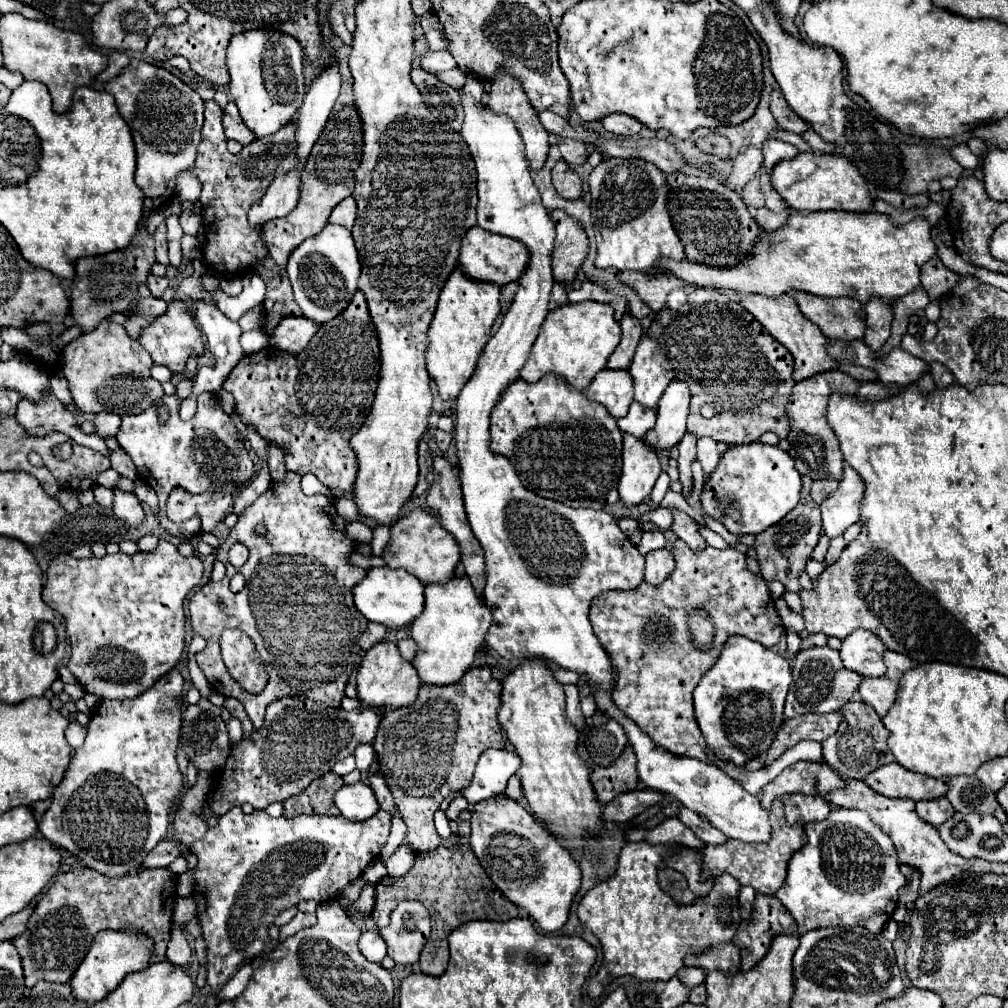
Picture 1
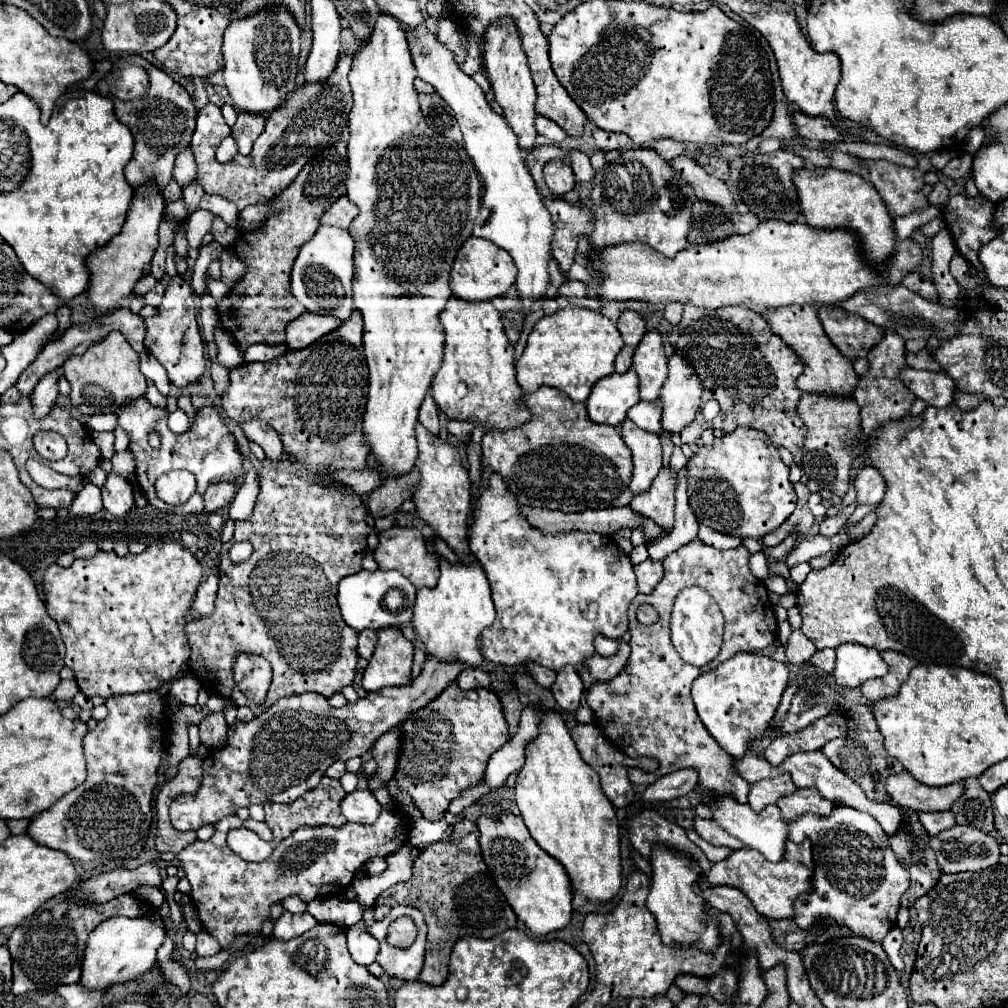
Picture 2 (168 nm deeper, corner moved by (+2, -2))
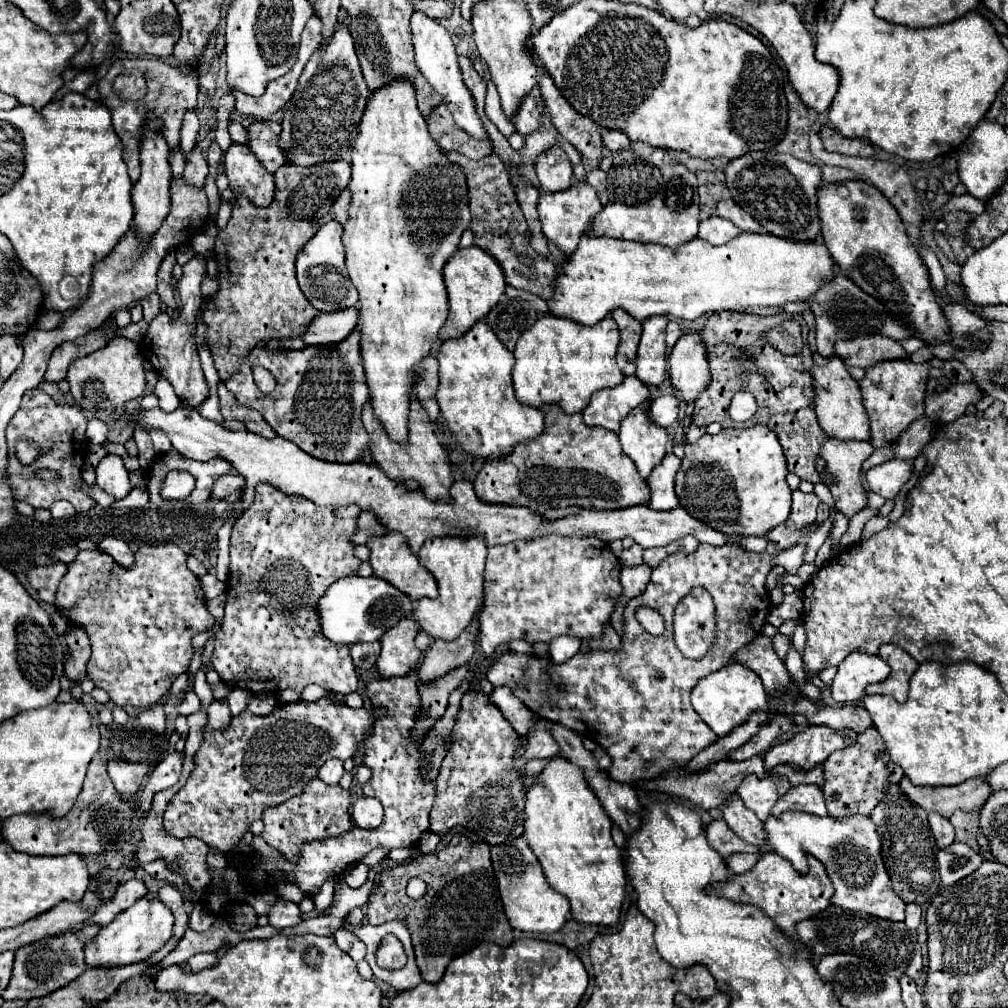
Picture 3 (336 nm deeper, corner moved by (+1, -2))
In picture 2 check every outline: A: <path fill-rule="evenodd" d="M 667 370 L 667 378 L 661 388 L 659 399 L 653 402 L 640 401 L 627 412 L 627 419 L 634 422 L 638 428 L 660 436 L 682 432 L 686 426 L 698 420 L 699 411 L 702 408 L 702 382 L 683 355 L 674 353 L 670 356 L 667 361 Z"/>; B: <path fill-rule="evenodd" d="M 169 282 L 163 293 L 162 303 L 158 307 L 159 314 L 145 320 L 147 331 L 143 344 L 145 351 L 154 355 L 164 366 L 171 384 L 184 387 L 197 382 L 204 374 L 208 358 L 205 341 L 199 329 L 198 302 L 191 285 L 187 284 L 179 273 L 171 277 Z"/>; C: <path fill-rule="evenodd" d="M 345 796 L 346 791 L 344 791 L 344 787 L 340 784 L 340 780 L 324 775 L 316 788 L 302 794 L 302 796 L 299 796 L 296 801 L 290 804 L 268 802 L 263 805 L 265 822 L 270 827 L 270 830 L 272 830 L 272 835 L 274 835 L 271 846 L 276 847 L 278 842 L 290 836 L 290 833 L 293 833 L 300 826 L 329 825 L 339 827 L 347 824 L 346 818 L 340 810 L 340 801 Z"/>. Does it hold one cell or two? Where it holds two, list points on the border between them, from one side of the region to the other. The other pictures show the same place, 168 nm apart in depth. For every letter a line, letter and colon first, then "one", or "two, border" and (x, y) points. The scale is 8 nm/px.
A: two, border (660, 399), (660, 424), (663, 433)
B: one
C: one

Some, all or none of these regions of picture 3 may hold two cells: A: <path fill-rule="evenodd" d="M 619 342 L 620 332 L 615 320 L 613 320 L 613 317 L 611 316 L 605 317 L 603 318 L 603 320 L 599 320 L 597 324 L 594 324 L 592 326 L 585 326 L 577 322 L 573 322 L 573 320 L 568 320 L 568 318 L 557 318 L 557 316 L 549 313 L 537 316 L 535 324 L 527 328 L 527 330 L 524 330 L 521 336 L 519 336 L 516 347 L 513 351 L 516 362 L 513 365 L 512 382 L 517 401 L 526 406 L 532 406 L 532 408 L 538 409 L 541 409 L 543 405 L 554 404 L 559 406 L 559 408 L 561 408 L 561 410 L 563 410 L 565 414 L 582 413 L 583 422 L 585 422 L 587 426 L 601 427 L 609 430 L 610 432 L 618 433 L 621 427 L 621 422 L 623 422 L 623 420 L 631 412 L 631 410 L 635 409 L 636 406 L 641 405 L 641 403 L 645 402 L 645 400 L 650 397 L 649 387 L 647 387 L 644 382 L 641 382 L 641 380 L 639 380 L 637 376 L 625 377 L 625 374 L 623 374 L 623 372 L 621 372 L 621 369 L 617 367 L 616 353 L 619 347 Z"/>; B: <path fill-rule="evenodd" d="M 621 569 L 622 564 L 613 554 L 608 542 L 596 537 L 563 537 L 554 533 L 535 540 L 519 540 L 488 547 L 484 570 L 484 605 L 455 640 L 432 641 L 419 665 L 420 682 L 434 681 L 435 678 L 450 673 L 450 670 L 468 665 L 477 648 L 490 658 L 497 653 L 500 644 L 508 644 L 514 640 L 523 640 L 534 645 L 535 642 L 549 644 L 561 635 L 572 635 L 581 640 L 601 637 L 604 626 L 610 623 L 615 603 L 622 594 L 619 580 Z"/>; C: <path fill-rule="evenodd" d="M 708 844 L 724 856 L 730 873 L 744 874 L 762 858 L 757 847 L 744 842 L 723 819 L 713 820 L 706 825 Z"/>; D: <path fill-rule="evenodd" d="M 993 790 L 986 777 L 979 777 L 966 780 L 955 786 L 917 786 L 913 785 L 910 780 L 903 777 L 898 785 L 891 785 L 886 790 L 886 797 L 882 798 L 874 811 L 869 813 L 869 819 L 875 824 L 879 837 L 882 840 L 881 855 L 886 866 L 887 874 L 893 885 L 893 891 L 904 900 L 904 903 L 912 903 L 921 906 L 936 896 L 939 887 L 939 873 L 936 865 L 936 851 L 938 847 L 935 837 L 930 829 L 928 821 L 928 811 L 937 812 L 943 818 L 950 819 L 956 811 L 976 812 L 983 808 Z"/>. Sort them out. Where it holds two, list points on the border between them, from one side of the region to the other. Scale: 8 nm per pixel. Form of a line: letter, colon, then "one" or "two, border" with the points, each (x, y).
A: two, border (625, 377), (613, 387), (604, 387), (597, 390), (590, 397), (582, 412)
B: two, border (479, 612), (479, 630), (477, 647)
C: two, border (759, 853), (732, 853), (724, 858)
D: two, border (898, 785), (913, 802), (927, 811)

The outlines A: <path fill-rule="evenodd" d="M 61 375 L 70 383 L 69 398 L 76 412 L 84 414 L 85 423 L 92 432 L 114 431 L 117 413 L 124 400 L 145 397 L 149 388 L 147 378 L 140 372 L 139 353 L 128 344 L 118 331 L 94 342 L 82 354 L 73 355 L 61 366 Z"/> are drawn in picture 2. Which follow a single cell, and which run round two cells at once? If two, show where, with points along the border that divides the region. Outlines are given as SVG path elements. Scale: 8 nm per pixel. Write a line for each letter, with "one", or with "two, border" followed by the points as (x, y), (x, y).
A: two, border (116, 413), (95, 413), (85, 418)

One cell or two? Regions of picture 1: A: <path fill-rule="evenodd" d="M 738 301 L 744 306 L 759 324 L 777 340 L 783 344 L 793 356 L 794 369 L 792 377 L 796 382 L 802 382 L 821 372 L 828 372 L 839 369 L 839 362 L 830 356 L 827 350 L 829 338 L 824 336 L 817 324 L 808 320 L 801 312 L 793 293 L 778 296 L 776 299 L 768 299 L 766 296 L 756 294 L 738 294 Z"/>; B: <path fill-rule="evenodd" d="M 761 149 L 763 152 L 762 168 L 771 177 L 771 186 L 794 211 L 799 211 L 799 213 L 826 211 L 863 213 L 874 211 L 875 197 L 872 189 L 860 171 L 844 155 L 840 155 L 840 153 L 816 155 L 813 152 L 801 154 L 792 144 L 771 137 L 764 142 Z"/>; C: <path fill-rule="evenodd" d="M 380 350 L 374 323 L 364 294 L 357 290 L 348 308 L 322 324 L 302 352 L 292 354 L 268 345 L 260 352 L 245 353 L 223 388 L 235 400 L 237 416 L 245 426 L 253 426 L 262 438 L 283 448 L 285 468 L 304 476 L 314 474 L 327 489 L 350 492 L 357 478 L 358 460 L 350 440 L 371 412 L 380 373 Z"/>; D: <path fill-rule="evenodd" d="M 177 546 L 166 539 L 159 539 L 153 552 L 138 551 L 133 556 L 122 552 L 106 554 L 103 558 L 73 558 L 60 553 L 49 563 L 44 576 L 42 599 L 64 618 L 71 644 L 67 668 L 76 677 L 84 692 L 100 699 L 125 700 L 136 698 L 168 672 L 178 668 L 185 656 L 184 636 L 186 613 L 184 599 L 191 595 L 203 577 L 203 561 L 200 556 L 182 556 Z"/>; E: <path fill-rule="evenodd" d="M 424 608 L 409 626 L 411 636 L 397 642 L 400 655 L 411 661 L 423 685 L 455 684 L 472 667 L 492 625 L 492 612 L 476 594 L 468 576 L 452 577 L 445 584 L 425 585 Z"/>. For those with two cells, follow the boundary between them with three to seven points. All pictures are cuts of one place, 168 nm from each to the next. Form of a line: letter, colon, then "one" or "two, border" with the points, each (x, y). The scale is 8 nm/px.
A: one
B: two, border (799, 153), (788, 159), (781, 160), (769, 174)
C: one
D: one
E: two, border (410, 637), (418, 649), (414, 659), (411, 661)

